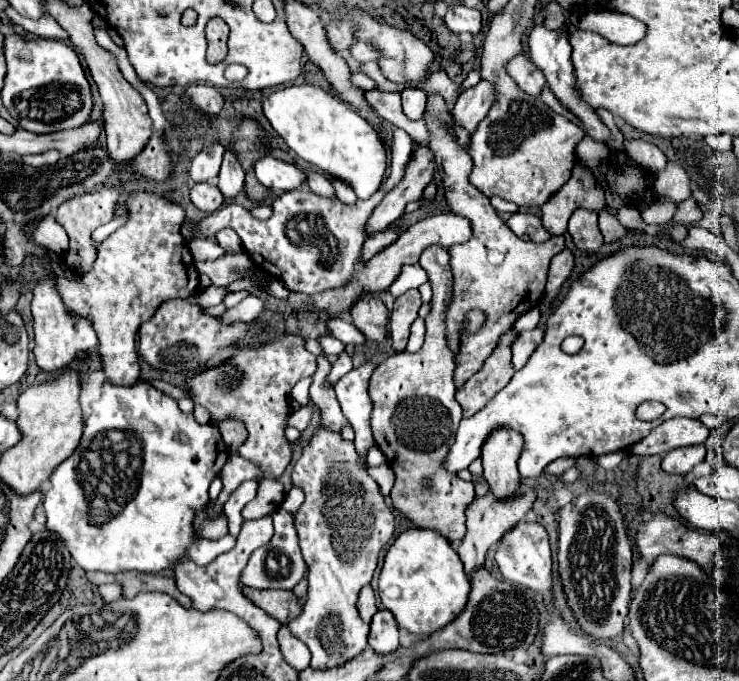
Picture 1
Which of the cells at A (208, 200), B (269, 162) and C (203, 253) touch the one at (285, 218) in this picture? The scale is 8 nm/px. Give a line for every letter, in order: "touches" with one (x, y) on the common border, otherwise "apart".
A: touches (216, 210)
B: touches (290, 190)
C: touches (206, 237)

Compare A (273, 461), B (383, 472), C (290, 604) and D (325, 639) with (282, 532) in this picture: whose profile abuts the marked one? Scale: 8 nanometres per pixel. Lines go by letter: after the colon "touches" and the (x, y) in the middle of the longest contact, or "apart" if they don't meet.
A: apart
B: apart
C: touches (267, 588)
D: touches (298, 544)

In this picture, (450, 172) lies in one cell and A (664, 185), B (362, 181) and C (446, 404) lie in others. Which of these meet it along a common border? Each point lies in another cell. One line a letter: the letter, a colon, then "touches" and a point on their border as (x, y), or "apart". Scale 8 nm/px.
A: apart
B: apart
C: touches (444, 319)

